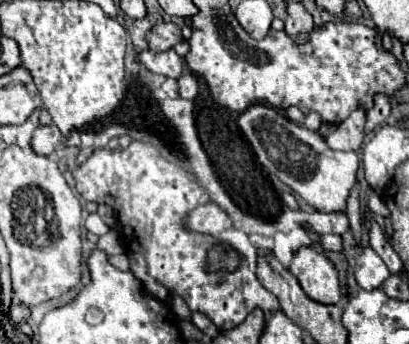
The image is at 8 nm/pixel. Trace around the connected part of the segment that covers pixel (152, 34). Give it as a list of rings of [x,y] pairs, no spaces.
[[[161,22],[155,24],[149,32],[147,32],[147,44],[151,50],[169,50],[173,48],[177,42],[183,40],[181,36],[181,28],[177,24],[169,24],[169,22]]]

